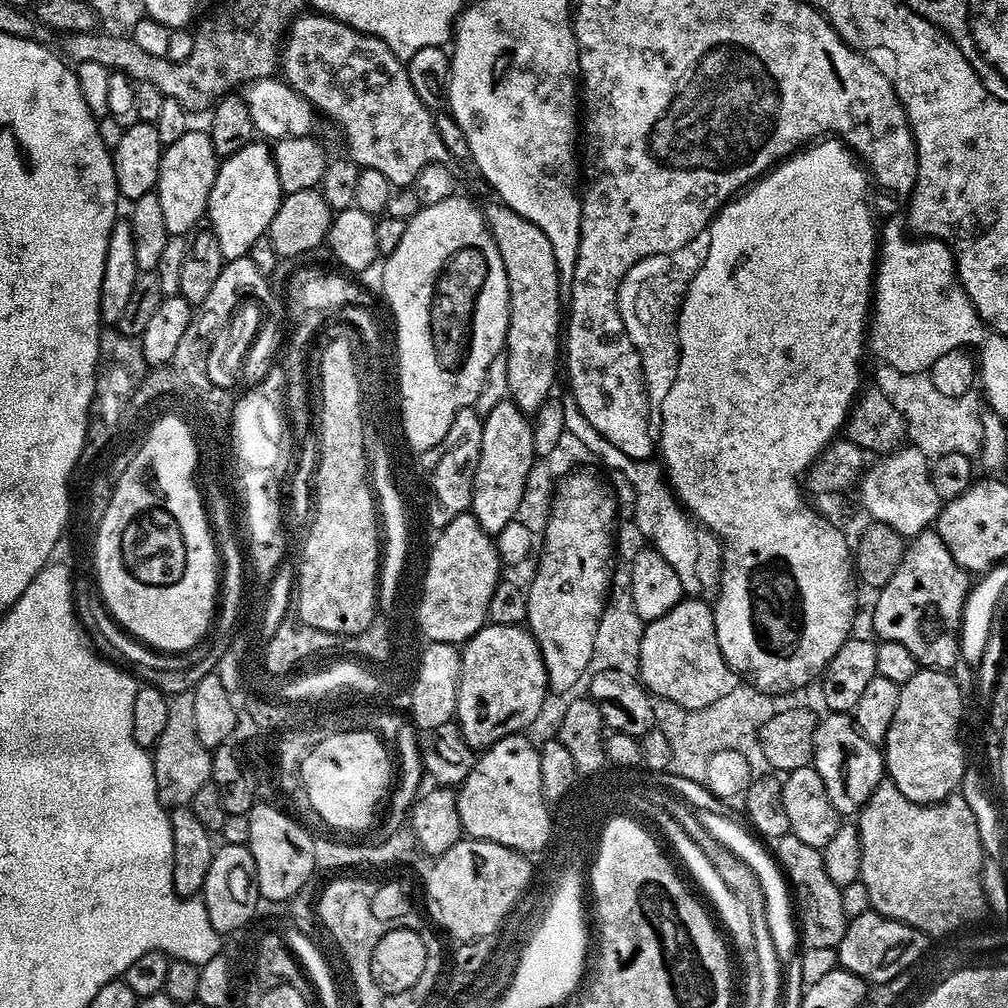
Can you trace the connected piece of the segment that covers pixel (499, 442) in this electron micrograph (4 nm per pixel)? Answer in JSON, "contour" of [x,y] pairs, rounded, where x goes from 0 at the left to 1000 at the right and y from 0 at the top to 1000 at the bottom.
{"contour":[[[502,396],[484,413],[479,414],[478,450],[474,454],[474,466],[470,470],[467,510],[486,530],[512,515],[512,507],[519,494],[519,484],[527,468],[532,447],[528,438],[528,422],[525,414],[514,407],[514,403]]]}

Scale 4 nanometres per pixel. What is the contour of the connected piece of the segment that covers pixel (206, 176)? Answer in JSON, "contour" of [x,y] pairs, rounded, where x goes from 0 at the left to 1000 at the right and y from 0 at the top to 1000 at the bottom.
{"contour":[[[188,129],[181,133],[181,137],[177,137],[177,141],[166,144],[160,150],[159,168],[153,189],[157,192],[157,200],[161,200],[161,212],[168,234],[189,231],[203,217],[215,166],[214,150],[205,130],[202,129]]]}

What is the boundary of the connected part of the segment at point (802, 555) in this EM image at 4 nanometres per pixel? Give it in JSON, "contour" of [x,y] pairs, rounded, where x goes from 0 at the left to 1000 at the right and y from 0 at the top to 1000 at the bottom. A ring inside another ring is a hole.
{"contour":[[[814,138],[781,156],[765,171],[754,176],[746,194],[738,194],[734,202],[724,198],[726,206],[722,206],[718,214],[713,214],[710,226],[706,226],[706,254],[702,254],[702,262],[698,262],[698,270],[694,270],[694,278],[690,278],[690,286],[687,286],[683,302],[679,302],[679,321],[675,325],[675,333],[679,333],[679,361],[675,361],[675,377],[671,377],[667,393],[663,393],[663,401],[659,401],[657,464],[670,495],[717,539],[718,556],[712,582],[714,596],[709,596],[706,609],[712,641],[727,667],[753,687],[777,688],[807,678],[816,668],[823,653],[827,653],[827,649],[831,649],[834,641],[844,632],[850,585],[847,578],[847,548],[835,526],[814,512],[809,503],[801,504],[790,496],[778,496],[774,488],[767,490],[767,500],[761,500],[754,492],[748,493],[745,500],[738,488],[718,488],[714,492],[714,472],[767,472],[770,476],[778,476],[781,472],[797,473],[836,426],[855,385],[853,356],[857,349],[859,353],[859,330],[863,325],[867,275],[871,269],[871,218],[869,222],[865,206],[861,203],[861,183],[862,172],[845,148],[832,138]]]}

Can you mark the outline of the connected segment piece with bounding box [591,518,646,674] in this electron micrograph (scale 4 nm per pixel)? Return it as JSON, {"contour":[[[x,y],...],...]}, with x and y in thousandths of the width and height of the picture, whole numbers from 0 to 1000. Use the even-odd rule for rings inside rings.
{"contour":[[[623,514],[621,518],[612,519],[609,525],[609,548],[614,559],[610,561],[603,594],[599,600],[599,608],[593,617],[593,625],[589,633],[589,649],[587,650],[587,667],[597,665],[621,665],[628,669],[635,666],[635,642],[639,628],[640,615],[633,613],[633,605],[629,605],[629,593],[625,589],[625,569],[629,550],[641,543],[637,526],[633,526],[631,517]]]}

